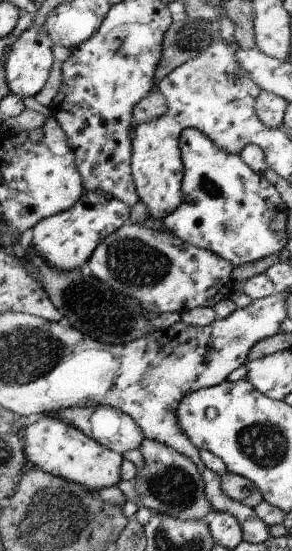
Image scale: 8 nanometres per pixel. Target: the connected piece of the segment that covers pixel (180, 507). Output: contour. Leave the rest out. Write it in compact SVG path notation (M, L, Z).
M145 438L140 453L146 461L142 473L137 473L136 481L122 480L117 485L127 496L137 495L133 502L138 507L153 511L162 511L180 519L209 520L213 512L213 504L205 494L205 480L197 465L185 454L178 453L173 446Z

